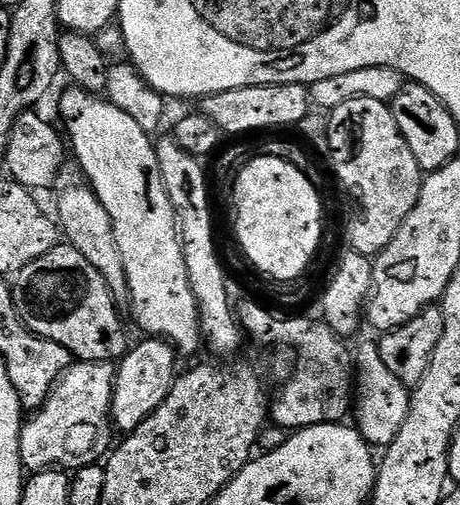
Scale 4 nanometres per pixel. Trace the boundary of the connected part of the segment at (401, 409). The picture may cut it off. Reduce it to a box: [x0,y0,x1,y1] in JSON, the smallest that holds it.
[355,344,410,447]

